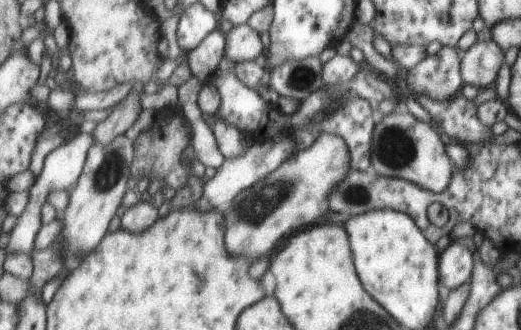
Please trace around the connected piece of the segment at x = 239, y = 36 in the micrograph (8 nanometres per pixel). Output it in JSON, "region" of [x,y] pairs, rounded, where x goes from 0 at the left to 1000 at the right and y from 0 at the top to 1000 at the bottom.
{"region":[[[476,73],[445,79],[432,100],[430,176],[449,191],[497,179],[503,161],[499,109]]]}

